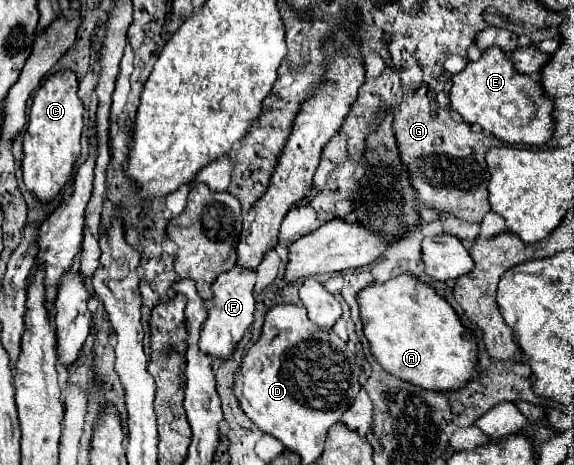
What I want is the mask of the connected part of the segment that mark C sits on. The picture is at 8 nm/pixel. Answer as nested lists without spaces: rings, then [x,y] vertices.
[[[72,71],[54,73],[36,91],[30,107],[30,119],[24,133],[22,173],[26,189],[32,195],[36,195],[40,203],[50,203],[52,199],[56,199],[60,189],[70,181],[74,165],[80,157],[84,105],[78,99],[76,91],[78,91],[78,79]]]

